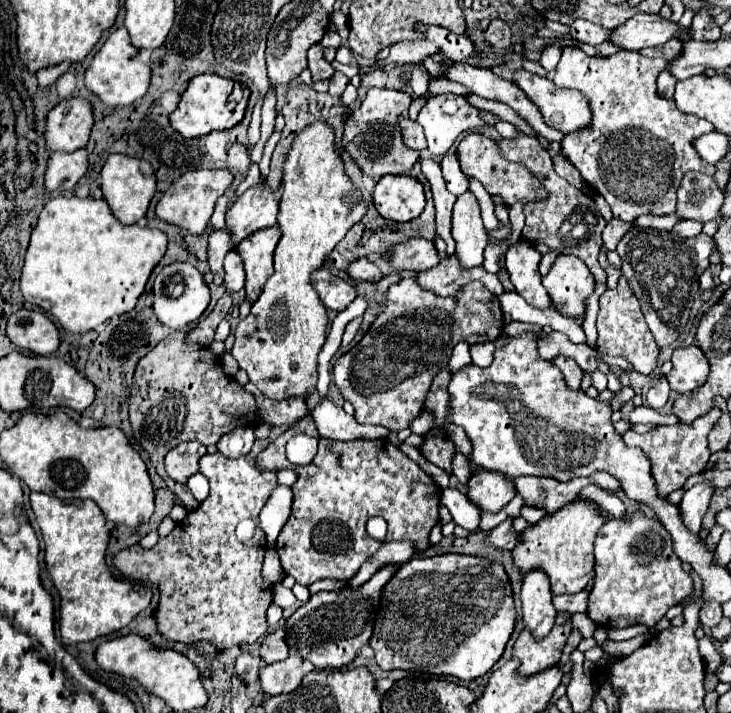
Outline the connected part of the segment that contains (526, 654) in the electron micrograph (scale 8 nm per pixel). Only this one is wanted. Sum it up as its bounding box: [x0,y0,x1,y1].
[514,611,572,675]

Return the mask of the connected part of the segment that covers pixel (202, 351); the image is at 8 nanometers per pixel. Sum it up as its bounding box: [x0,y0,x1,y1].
[130,331,258,511]

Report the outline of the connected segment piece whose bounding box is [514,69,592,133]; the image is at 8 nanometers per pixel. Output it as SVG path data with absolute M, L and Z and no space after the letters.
M516 71L514 73L514 83L528 95L528 99L540 109L544 123L548 127L554 127L562 133L572 133L578 131L580 127L588 127L588 123L592 123L592 109L588 107L588 99L584 99L584 95L580 95L580 91L568 91L564 87L556 87L550 79L546 77L538 77L530 71Z

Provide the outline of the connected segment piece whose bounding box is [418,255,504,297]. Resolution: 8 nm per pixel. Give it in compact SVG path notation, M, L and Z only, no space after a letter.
M456 255L444 257L434 269L418 273L418 283L424 289L430 289L430 291L434 291L436 295L442 295L442 297L456 293L460 289L460 285L472 283L472 281L482 281L494 295L504 293L498 277L488 273L484 267L460 271L460 263L456 263Z

